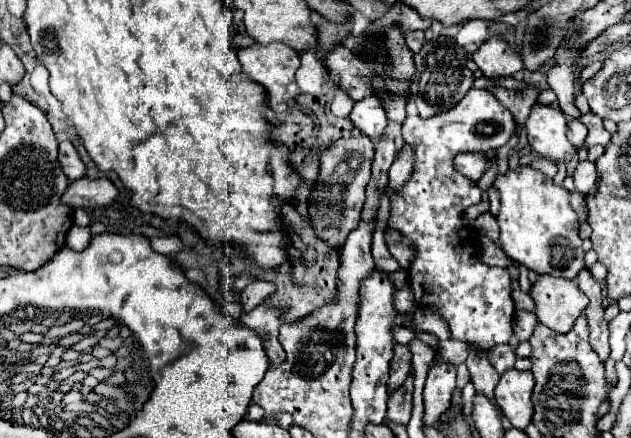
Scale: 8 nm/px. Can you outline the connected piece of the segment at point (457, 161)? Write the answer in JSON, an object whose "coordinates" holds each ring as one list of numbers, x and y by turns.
{"coordinates":[[460,152,454,156,454,168,476,182,484,174,484,156,480,152]]}

